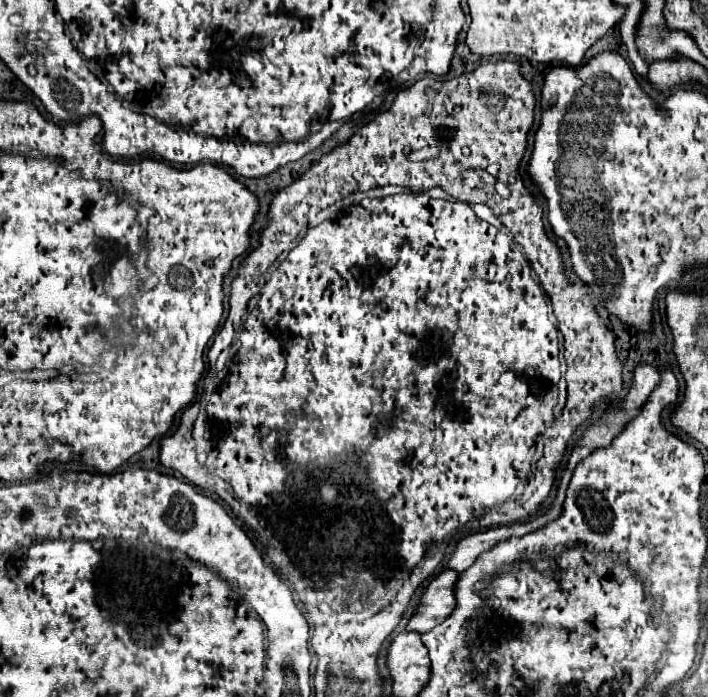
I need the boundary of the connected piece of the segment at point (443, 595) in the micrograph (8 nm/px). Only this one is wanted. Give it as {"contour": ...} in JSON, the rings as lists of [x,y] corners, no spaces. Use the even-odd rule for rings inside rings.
{"contour":[[[453,571],[439,573],[425,587],[421,601],[419,601],[413,617],[409,619],[405,631],[425,633],[429,629],[433,629],[435,625],[443,623],[455,607],[455,599],[453,599],[453,591],[451,591],[455,581],[457,581],[457,575],[453,575]]]}

